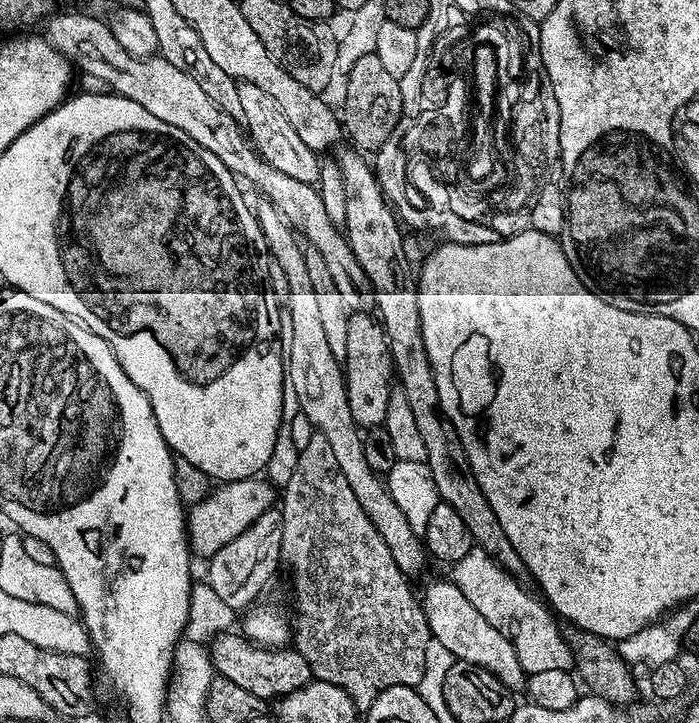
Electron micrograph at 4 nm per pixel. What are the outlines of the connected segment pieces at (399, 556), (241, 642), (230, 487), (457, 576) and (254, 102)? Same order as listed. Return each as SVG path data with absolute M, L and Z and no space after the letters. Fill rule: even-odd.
M261 199L259 203L260 205L255 205L254 213L256 220L260 223L260 232L264 235L263 247L270 257L271 263L273 260L280 267L280 272L284 275L284 284L288 287L286 319L290 322L292 330L286 336L286 380L293 384L300 403L300 410L306 414L306 417L314 425L315 431L323 436L326 442L330 442L330 446L334 450L334 458L338 458L338 470L344 475L346 482L350 482L350 490L354 490L354 494L358 494L358 502L362 502L362 510L366 510L370 522L374 522L378 534L382 534L382 542L386 542L386 546L390 546L390 554L394 558L398 570L402 570L405 574L420 572L424 568L424 560L426 561L426 549L421 537L416 536L414 530L410 530L410 522L406 522L406 514L402 514L402 510L398 510L398 502L394 502L394 498L389 494L385 481L381 477L379 480L372 473L372 464L368 461L367 454L364 453L364 440L360 437L362 429L360 425L354 422L354 414L350 414L350 402L346 398L344 371L341 361L334 358L334 354L331 353L330 346L327 345L326 337L324 337L322 331L319 311L316 307L314 285L311 284L310 274L306 271L306 258L304 257L301 241L294 229L288 225L284 215L276 209L274 204L266 199Z
M223 634L211 641L210 655L212 657L213 669L215 669L219 675L238 683L243 689L250 690L252 694L256 694L258 698L265 702L275 701L277 698L290 694L294 690L305 688L309 680L313 679L312 671L306 662L306 658L302 658L302 654L298 654L295 647L264 647L260 644L253 643L249 639L245 639L243 635L232 635L233 634Z
M264 478L247 480L229 480L213 487L202 502L191 505L186 512L189 549L197 557L212 557L226 542L230 542L242 534L254 521L273 507L278 496L277 489ZM200 555L200 556L199 556Z
M474 546L466 558L455 561L451 565L452 583L466 594L466 602L490 622L514 646L514 654L518 654L518 662L522 662L522 670L528 676L545 673L546 670L564 670L571 673L574 668L572 651L565 633L560 633L561 625L557 617L550 611L547 603L539 595L531 596L517 577L506 571L496 557L486 554L479 546Z
M245 80L237 83L238 103L241 107L239 119L246 129L246 135L256 153L265 160L274 170L282 170L289 178L298 178L298 182L316 184L320 179L321 157L302 138L298 138L294 126L290 126L286 114L282 114L282 106L266 94L266 90L254 86L254 82Z

